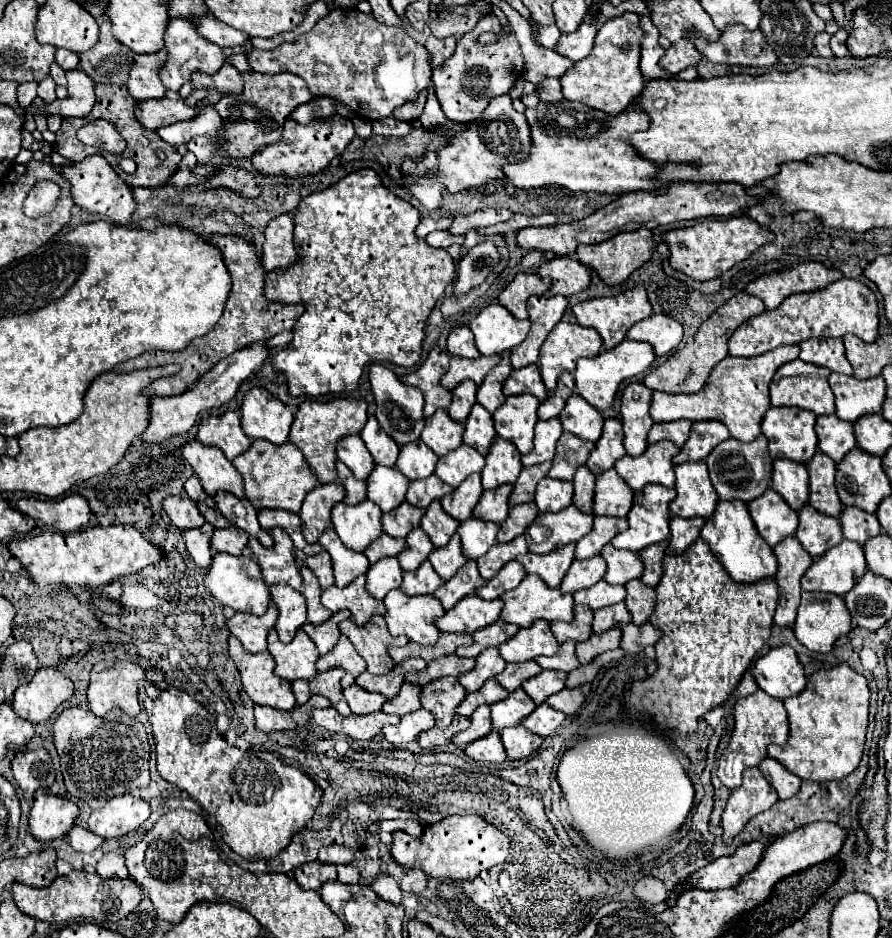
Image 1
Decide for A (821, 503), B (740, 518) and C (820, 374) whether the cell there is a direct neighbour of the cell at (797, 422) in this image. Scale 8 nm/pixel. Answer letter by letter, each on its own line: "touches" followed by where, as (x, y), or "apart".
A: touches (812, 457)
B: apart
C: touches (797, 407)

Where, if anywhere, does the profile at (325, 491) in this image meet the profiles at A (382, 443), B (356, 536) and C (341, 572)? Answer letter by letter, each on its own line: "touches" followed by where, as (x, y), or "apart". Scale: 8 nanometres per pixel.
A: apart
B: touches (331, 510)
C: touches (322, 533)

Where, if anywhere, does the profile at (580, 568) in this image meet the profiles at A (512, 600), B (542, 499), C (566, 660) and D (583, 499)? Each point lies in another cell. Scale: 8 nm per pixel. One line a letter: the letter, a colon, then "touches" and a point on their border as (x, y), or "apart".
A: touches (564, 593)
B: apart
C: apart
D: apart

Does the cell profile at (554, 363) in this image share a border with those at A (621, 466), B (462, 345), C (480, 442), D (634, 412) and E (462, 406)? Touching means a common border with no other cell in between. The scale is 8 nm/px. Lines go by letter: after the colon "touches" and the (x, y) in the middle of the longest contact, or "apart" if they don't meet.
A: apart
B: apart
C: apart
D: apart
E: apart

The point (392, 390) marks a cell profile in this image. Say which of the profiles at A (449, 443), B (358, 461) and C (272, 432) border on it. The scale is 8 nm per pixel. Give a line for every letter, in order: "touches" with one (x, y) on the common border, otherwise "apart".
A: touches (422, 428)
B: apart
C: apart

